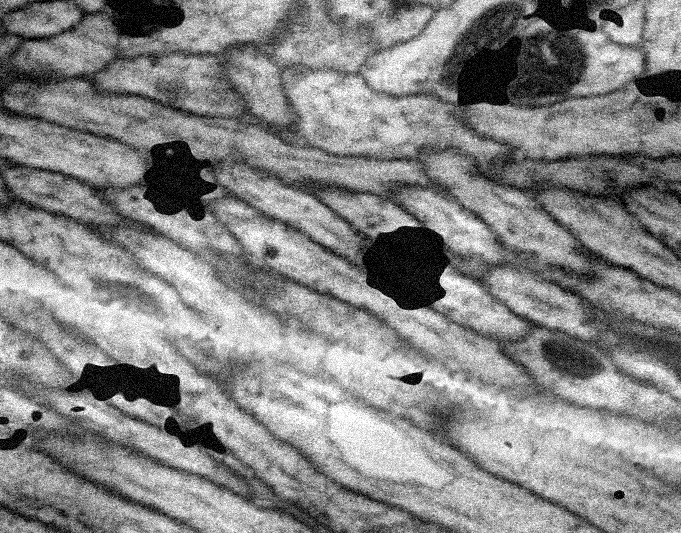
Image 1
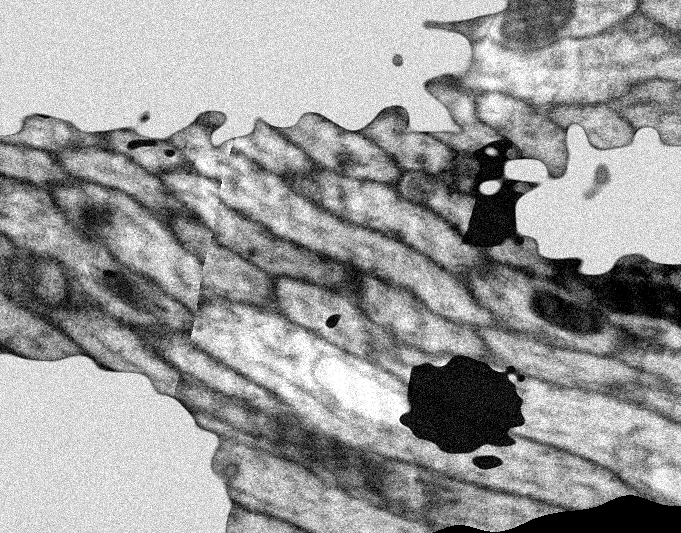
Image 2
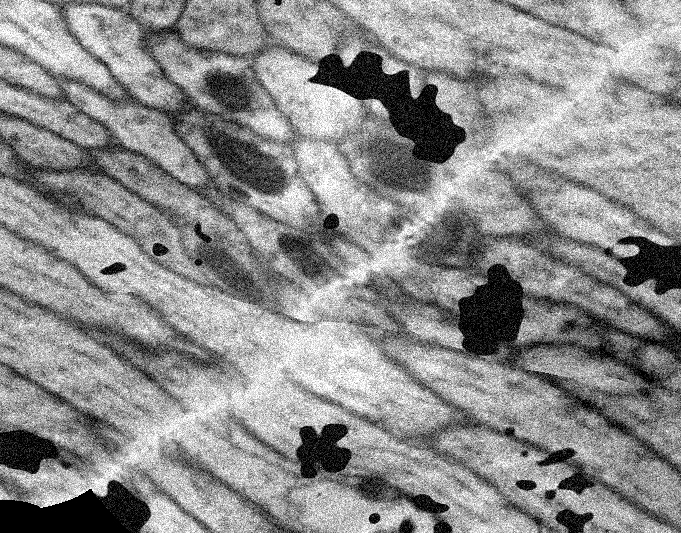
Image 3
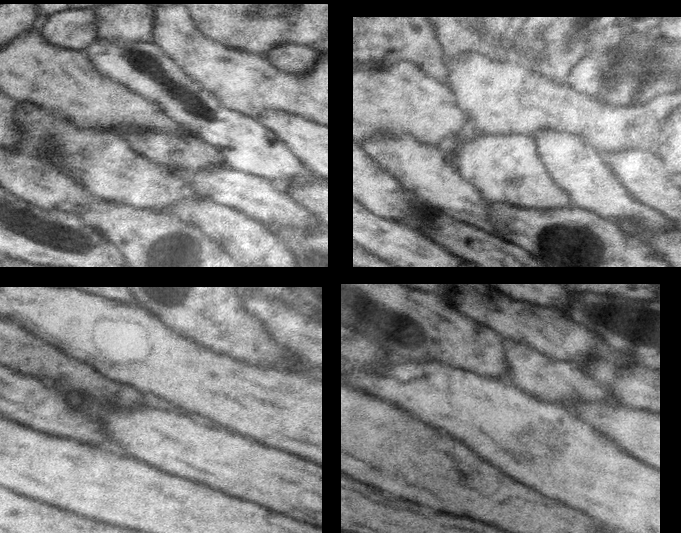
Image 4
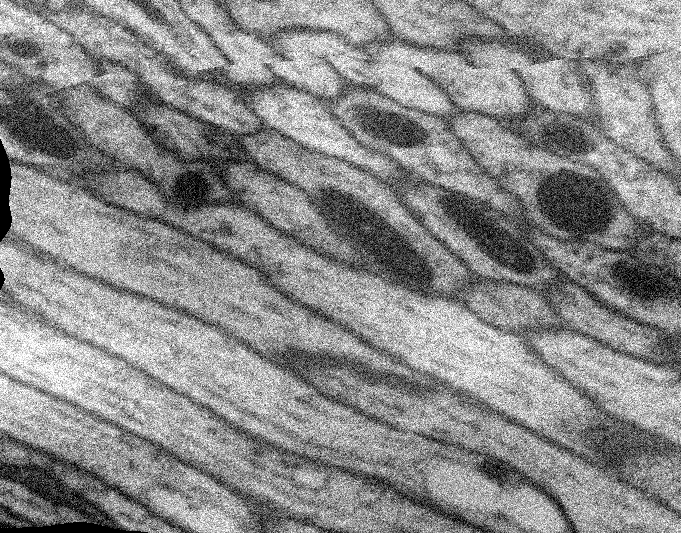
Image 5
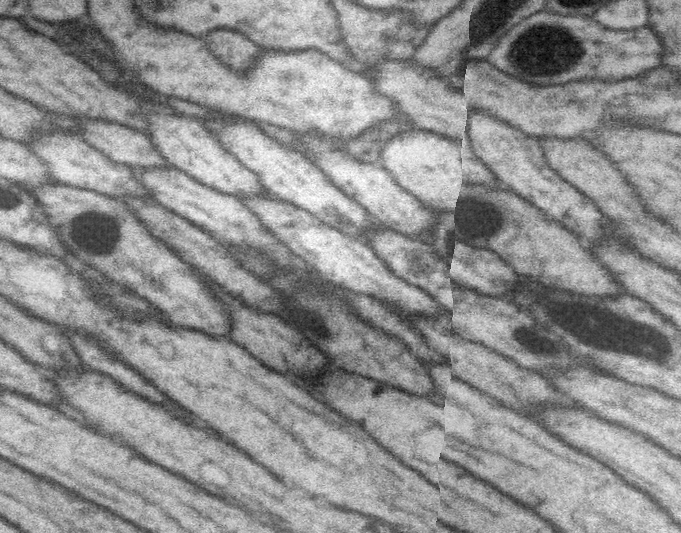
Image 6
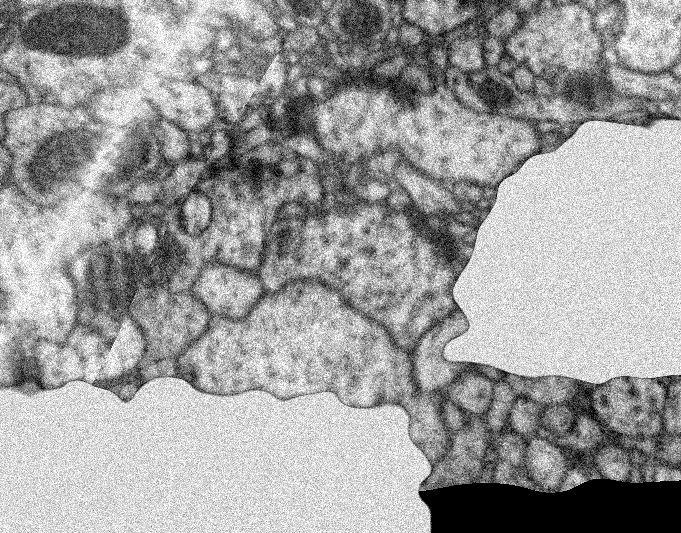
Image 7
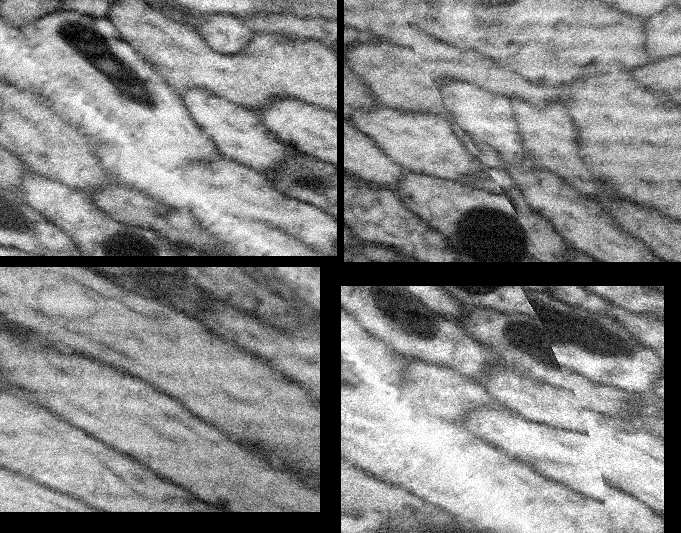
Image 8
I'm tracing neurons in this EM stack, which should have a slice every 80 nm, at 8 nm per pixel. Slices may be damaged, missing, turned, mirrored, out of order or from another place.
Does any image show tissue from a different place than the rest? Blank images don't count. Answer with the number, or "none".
7

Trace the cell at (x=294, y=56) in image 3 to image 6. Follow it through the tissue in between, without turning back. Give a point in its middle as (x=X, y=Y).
(x=430, y=167)

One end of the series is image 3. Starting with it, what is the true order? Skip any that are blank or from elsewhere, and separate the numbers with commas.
3, 5, 8, 4, 6, 2, 1

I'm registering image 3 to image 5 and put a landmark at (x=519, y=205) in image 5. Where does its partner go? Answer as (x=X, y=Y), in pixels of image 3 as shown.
(x=362, y=252)

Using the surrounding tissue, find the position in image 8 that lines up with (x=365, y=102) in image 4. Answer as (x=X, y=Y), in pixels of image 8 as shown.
(x=280, y=84)

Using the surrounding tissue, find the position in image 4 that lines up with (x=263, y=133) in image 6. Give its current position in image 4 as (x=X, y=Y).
(x=360, y=155)

